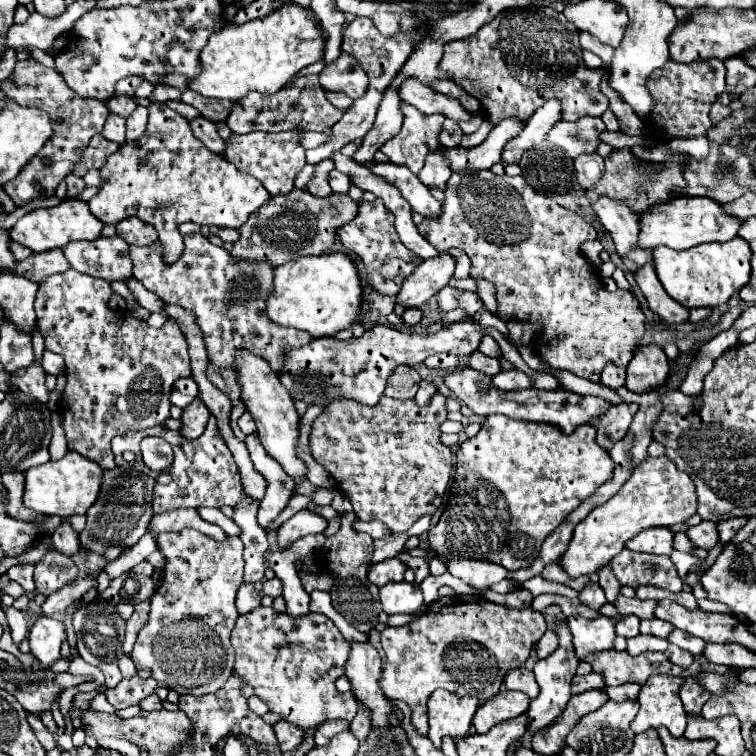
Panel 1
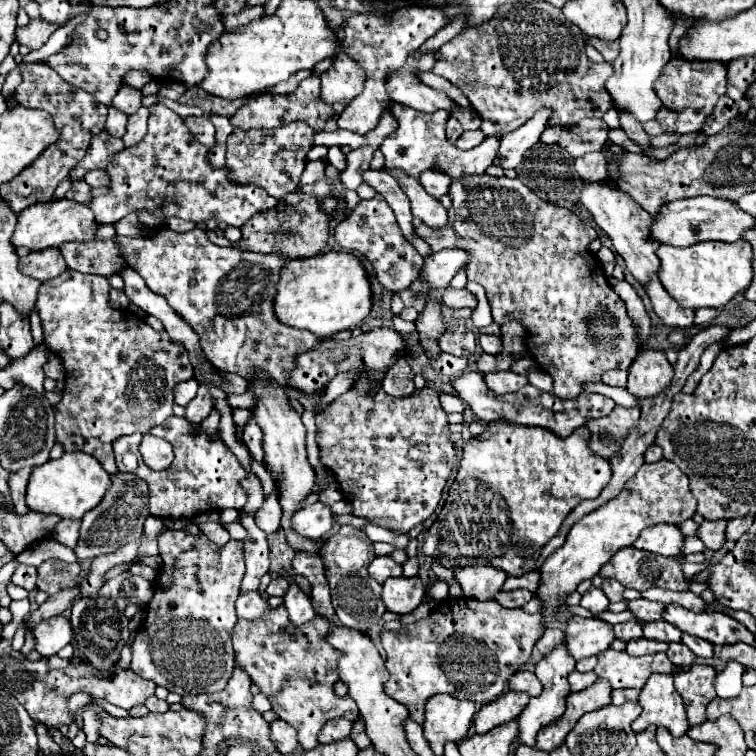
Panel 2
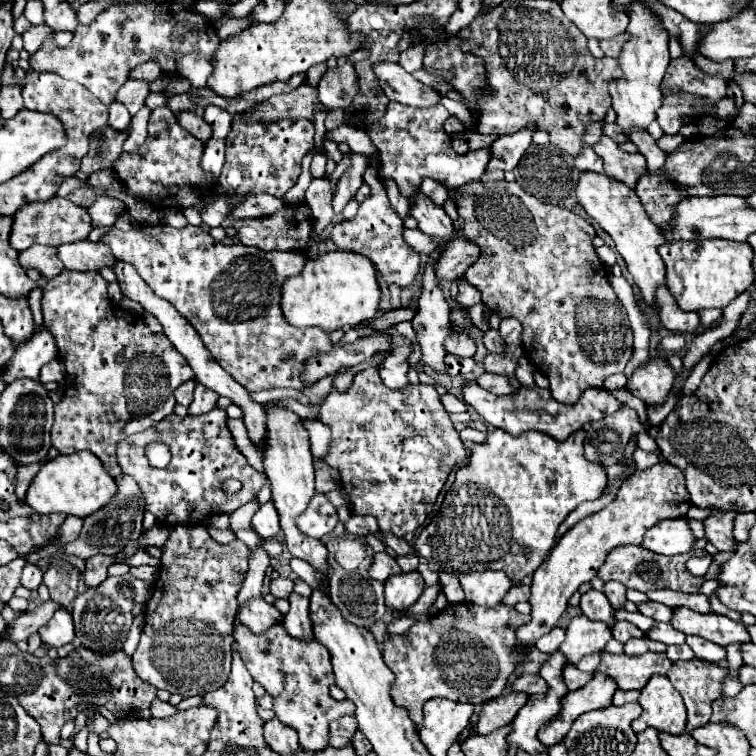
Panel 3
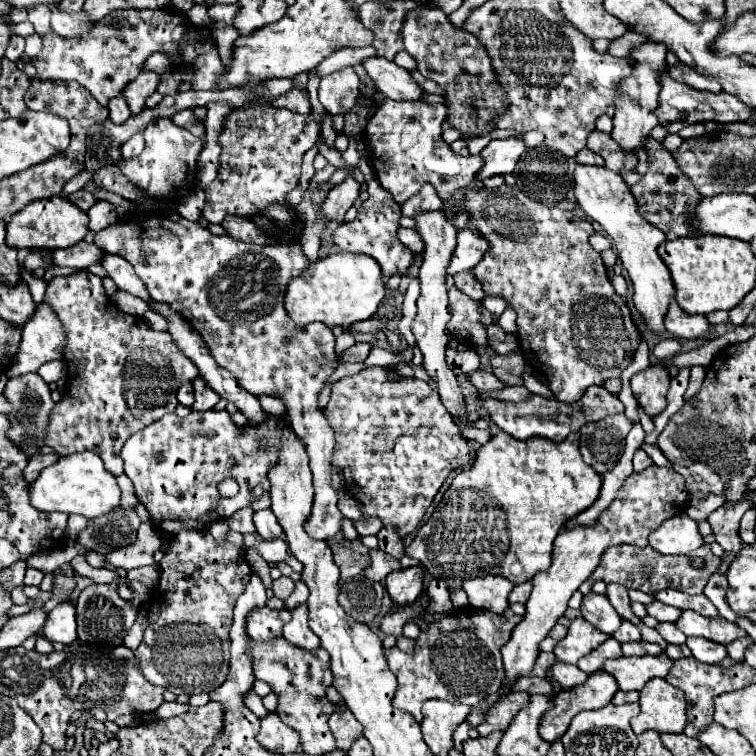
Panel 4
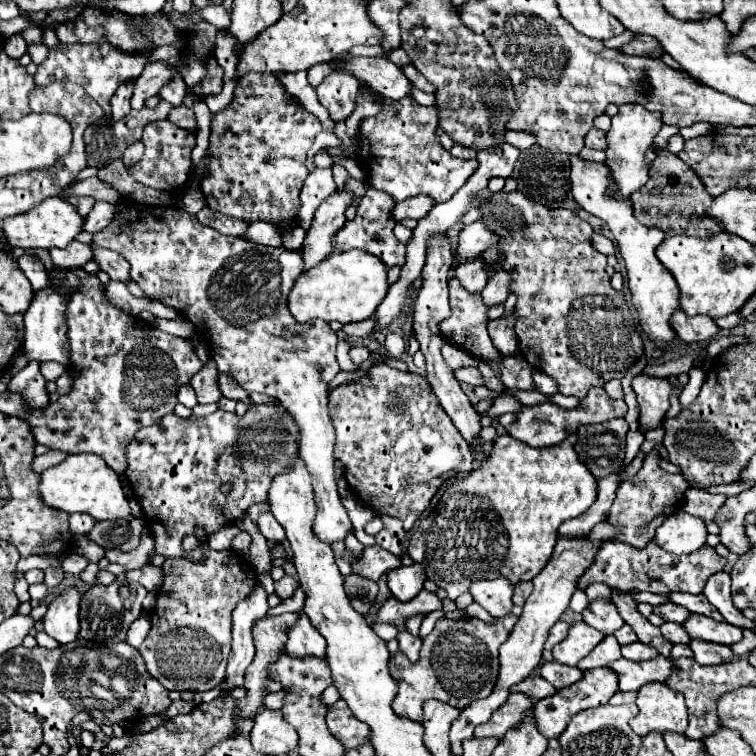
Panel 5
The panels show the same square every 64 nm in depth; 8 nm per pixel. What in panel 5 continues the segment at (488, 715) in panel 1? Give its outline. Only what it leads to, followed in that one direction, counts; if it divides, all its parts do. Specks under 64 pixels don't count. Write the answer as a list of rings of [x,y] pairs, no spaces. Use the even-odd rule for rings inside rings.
[[[510,694],[506,704],[502,704],[500,710],[494,710],[486,724],[476,726],[474,736],[476,738],[488,738],[488,736],[504,738],[504,734],[510,728],[516,728],[516,724],[520,724],[520,716],[530,706],[532,706],[532,698],[528,698],[526,694]]]

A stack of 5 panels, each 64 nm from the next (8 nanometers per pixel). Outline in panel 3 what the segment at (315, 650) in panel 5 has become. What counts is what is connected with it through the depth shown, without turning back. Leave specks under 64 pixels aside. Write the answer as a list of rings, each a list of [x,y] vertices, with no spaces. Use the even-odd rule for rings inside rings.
[[[292,592],[288,596],[290,612],[284,618],[284,628],[288,628],[290,636],[296,636],[300,640],[312,640],[312,620],[310,620],[310,608],[308,598]]]

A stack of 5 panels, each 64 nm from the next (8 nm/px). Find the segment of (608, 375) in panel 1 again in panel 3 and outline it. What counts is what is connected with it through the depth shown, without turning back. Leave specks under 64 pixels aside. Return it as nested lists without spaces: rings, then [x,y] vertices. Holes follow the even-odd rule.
[[[620,372],[620,374],[612,374],[612,376],[608,376],[606,380],[604,380],[604,388],[606,390],[616,390],[616,388],[624,388],[626,386],[626,374],[624,372]]]

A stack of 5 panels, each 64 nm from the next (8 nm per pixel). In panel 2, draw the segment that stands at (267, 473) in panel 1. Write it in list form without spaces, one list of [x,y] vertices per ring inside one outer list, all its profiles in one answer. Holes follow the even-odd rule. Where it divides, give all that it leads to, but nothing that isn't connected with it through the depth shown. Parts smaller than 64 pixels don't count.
[[[254,418],[248,422],[248,426],[244,428],[244,444],[248,446],[248,450],[252,452],[252,458],[262,464],[266,468],[266,462],[264,462],[264,452],[262,452],[262,444],[260,444],[260,428],[256,428],[256,422]],[[278,486],[266,496],[264,504],[260,506],[260,510],[256,512],[256,524],[258,528],[262,528],[266,534],[272,534],[280,528],[280,518],[282,518],[282,508],[278,502],[280,494],[278,494]]]

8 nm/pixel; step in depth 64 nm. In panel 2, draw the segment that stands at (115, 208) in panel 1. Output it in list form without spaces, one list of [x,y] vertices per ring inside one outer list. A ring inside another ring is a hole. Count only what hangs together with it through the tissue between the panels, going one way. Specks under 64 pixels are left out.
[[[164,104],[150,106],[148,134],[144,140],[118,152],[106,170],[110,178],[108,192],[92,198],[90,202],[98,224],[116,224],[116,220],[130,212],[146,210],[148,214],[154,214],[158,226],[164,228],[174,216],[196,224],[216,218],[220,224],[240,228],[256,212],[274,208],[276,204],[276,198],[268,196],[268,192],[258,184],[234,182],[230,180],[230,170],[226,166],[210,166],[208,148],[194,140],[184,120]]]

